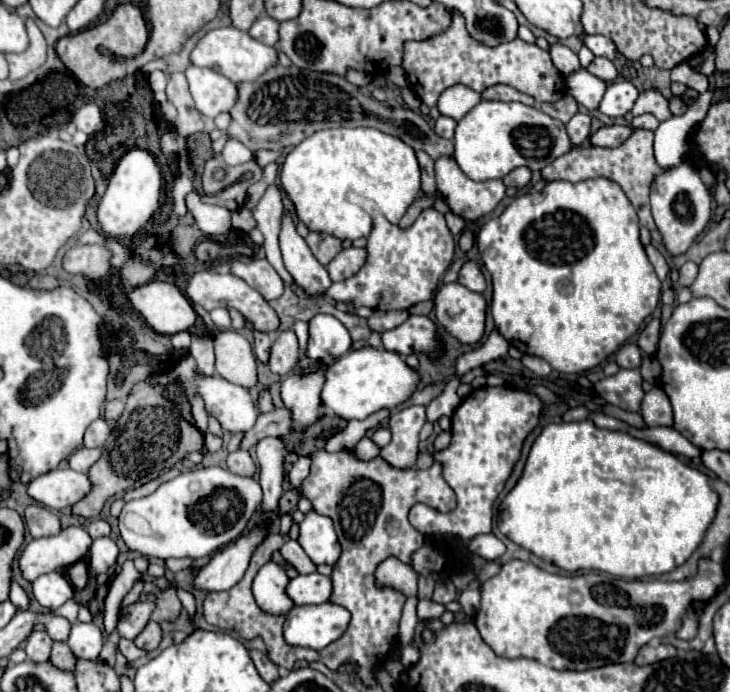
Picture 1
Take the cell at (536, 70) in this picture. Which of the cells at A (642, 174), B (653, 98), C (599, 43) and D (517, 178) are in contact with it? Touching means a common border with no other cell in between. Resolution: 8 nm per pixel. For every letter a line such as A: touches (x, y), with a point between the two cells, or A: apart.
A: apart
B: apart
C: apart
D: apart

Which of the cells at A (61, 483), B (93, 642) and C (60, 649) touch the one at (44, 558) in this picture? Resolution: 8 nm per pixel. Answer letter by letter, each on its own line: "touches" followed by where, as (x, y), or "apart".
A: apart
B: apart
C: apart

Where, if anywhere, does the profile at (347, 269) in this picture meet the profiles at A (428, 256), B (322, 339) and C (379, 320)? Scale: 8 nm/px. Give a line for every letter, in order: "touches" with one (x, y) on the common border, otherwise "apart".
A: touches (358, 270)
B: apart
C: apart

